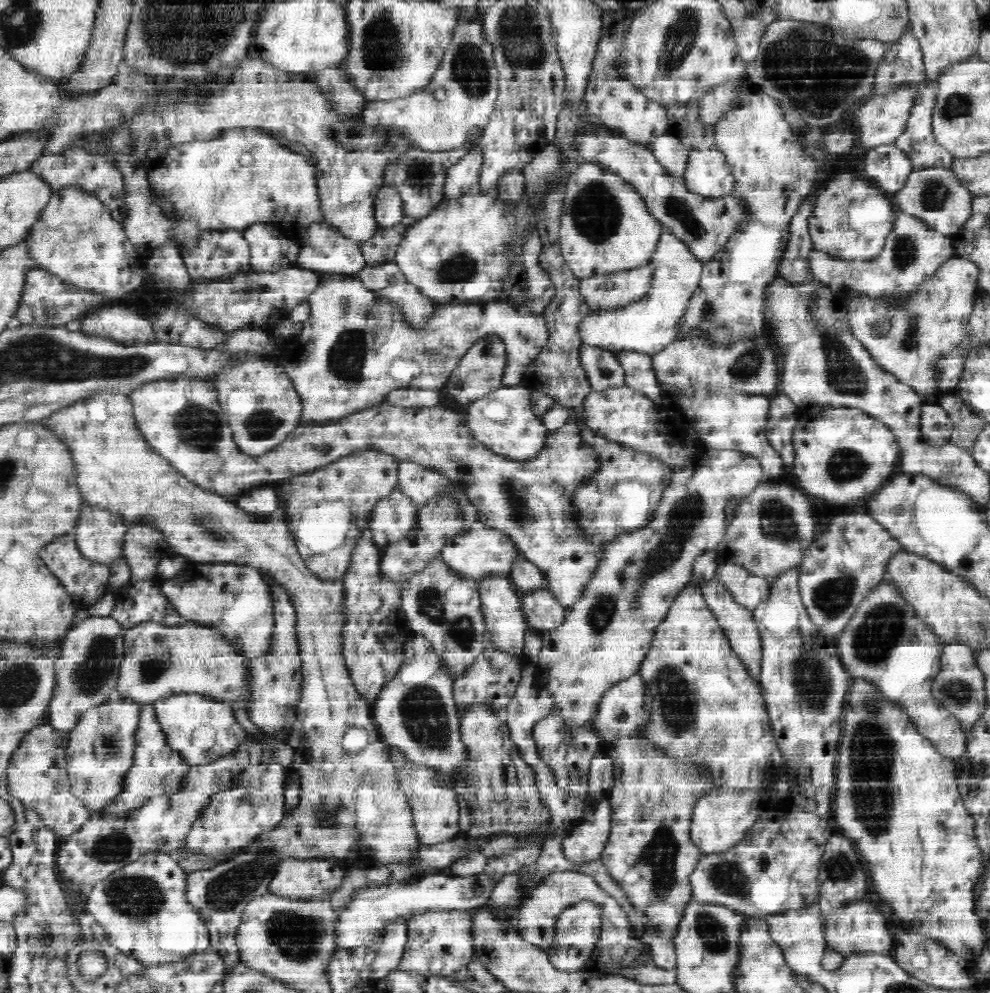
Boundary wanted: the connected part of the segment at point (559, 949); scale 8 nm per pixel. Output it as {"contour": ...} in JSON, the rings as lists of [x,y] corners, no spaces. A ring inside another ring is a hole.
{"contour":[[[580,901],[567,906],[556,916],[553,927],[553,938],[546,947],[549,961],[558,970],[578,970],[588,967],[592,952],[600,940],[600,930],[603,932],[600,920],[600,906],[592,901]]]}

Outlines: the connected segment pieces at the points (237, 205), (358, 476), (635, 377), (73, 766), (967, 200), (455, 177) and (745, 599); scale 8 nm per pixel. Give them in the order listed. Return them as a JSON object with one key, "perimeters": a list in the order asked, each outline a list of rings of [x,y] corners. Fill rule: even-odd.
{"perimeters":[[[[252,126],[228,128],[221,131],[216,138],[171,146],[162,156],[147,164],[147,178],[151,186],[159,194],[163,192],[165,196],[169,196],[173,208],[187,212],[202,226],[214,231],[224,231],[232,228],[244,229],[256,221],[267,221],[301,245],[294,260],[298,267],[317,271],[321,275],[346,276],[361,273],[367,267],[367,260],[359,243],[344,238],[322,220],[316,175],[316,168],[307,156],[284,146],[282,141],[266,130]]],[[[361,449],[338,458],[324,470],[282,484],[299,555],[318,579],[334,582],[343,578],[350,550],[370,519],[369,512],[378,498],[390,494],[397,486],[401,462],[398,456],[384,451]]],[[[635,351],[617,352],[618,361],[626,371],[627,386],[644,391],[654,402],[660,403],[660,392],[657,386],[652,355]]],[[[113,696],[98,706],[86,708],[77,717],[76,726],[66,734],[70,790],[76,797],[86,800],[88,808],[94,812],[111,802],[122,790],[124,776],[133,762],[139,712],[140,703]]],[[[940,165],[913,169],[900,192],[891,196],[896,198],[894,205],[900,206],[904,212],[917,216],[930,228],[953,237],[963,230],[966,221],[972,216],[974,197],[954,169]]],[[[476,144],[468,151],[456,164],[447,169],[447,177],[445,178],[444,199],[455,199],[462,194],[466,194],[472,186],[478,186],[481,170],[484,162],[484,153],[481,147]]],[[[724,563],[717,568],[716,576],[735,597],[736,602],[753,609],[764,604],[771,594],[772,580],[751,573],[747,568],[734,563]]]]}

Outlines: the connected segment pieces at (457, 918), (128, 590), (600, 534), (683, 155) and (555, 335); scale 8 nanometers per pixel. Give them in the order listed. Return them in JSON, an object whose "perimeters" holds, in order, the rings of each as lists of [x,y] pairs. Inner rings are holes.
{"perimeters":[[[[428,908],[414,912],[408,916],[408,946],[406,954],[400,962],[400,968],[410,972],[425,972],[428,974],[452,974],[468,964],[475,956],[476,908]]],[[[156,571],[146,578],[130,580],[117,591],[118,602],[109,615],[120,622],[125,629],[146,620],[166,626],[190,622],[189,618],[182,616],[170,603],[162,589],[165,582],[166,579]]],[[[582,424],[578,434],[582,443],[588,445],[591,454],[595,457],[595,466],[594,472],[582,478],[572,490],[570,496],[570,510],[573,511],[574,516],[572,521],[576,523],[574,528],[578,529],[584,541],[590,541],[590,545],[598,547],[596,553],[600,554],[605,546],[618,537],[640,530],[652,520],[665,488],[670,482],[670,472],[666,466],[662,466],[648,454],[624,450],[617,442],[598,436],[591,424]],[[626,482],[628,484],[634,482],[634,484],[628,488]],[[638,484],[642,486],[642,492],[640,488],[636,488]],[[634,490],[640,492],[642,496],[640,494],[632,496]]],[[[672,129],[660,134],[654,142],[651,142],[651,151],[668,173],[674,176],[684,176],[689,149],[683,145]]],[[[542,240],[538,254],[538,267],[548,275],[555,292],[542,314],[548,330],[548,341],[542,351],[525,368],[521,385],[526,389],[543,391],[552,396],[564,407],[582,407],[588,394],[593,392],[588,374],[583,367],[582,353],[584,345],[580,341],[578,326],[591,308],[587,305],[579,289],[579,278],[566,262],[560,243],[557,240]]]]}

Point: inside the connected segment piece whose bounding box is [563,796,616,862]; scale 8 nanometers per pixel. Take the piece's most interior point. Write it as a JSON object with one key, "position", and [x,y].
{"position":[587,842]}

